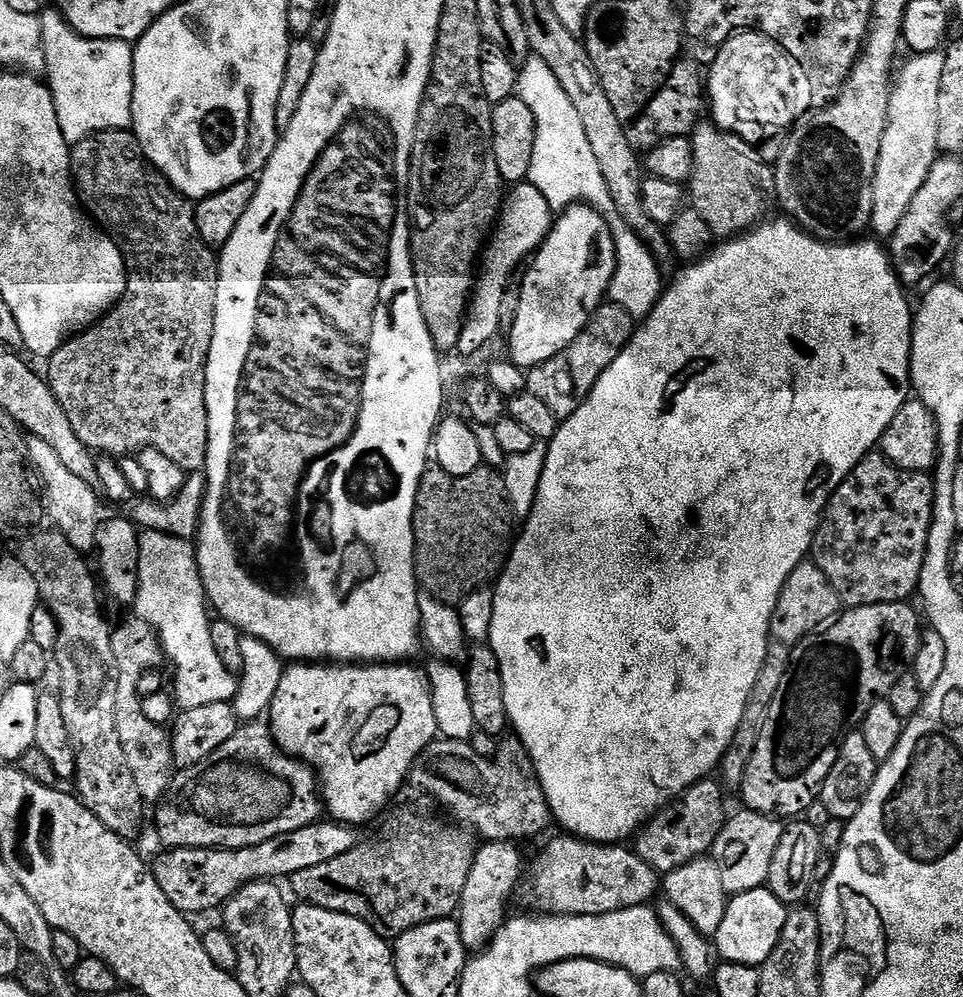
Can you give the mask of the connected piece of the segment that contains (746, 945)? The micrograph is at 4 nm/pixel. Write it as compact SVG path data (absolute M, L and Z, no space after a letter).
M766 886L731 897L722 925L714 937L717 955L726 962L732 961L760 967L773 953L774 946L780 940L789 911L789 907L780 899L775 898L773 892Z

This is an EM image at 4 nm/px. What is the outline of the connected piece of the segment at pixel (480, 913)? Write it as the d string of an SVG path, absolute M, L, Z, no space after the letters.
M489 840L481 843L476 851L474 866L466 882L466 890L462 890L458 909L462 942L469 950L487 948L496 937L500 927L506 922L506 917L509 915L507 914L508 903L511 902L512 895L516 892L516 883L519 880L521 883L526 872L524 856L516 848L519 847L511 840Z

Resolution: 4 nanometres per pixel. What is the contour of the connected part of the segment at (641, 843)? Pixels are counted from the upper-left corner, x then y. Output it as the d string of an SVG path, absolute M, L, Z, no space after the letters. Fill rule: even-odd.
M705 778L685 790L677 800L661 808L634 837L634 850L655 872L667 874L686 866L690 862L707 857L711 853L718 834L724 829L726 811L724 812L724 792L721 781Z

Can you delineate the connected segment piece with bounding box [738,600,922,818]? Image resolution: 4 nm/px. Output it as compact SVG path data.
M899 600L898 602L886 602L885 604L875 604L874 606L848 608L847 610L841 611L840 615L823 630L807 636L807 638L792 648L792 657L790 658L790 666L786 670L786 678L782 678L782 686L778 686L778 694L768 711L766 726L762 726L762 734L758 738L758 746L754 746L754 754L750 758L750 766L746 766L744 781L742 781L738 789L739 795L744 795L743 807L747 811L761 812L763 816L771 816L773 818L785 818L784 816L792 816L788 818L800 818L807 813L808 807L811 804L820 799L820 791L826 782L826 774L830 774L830 770L838 758L838 750L842 746L844 739L850 733L859 729L866 718L866 714L870 710L870 706L874 706L876 700L887 698L890 690L894 690L894 682L898 682L898 678L906 675L912 667L914 658L918 654L918 646L920 645L920 637L922 635L922 627L920 628L922 616L917 609L916 613L910 605L911 603Z

